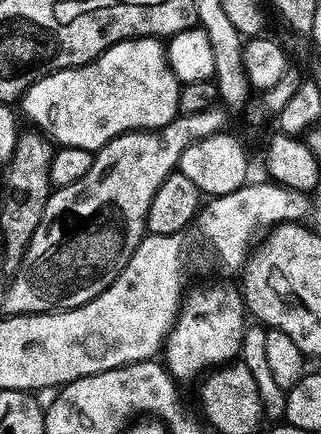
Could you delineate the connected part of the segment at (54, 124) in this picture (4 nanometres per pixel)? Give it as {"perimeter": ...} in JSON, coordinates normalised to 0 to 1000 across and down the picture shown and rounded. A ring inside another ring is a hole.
{"perimeter":[[[442,85],[386,94],[346,108],[321,129],[277,150],[240,159],[202,159],[156,177],[106,184],[59,235],[62,258],[93,279],[106,300],[125,302],[181,336],[206,343],[255,343],[293,357],[315,350],[361,316],[386,306],[436,306],[467,297],[505,297],[564,260],[561,224],[570,196],[526,150],[520,113],[498,92]]]}

